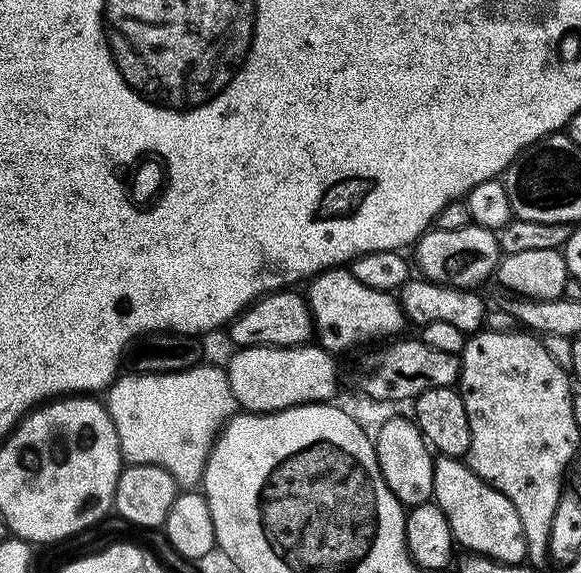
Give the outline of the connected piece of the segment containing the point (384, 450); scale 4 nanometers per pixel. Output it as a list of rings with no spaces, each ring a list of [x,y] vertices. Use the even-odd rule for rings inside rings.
[[[388,418],[374,434],[376,459],[384,477],[384,483],[394,492],[394,496],[406,508],[429,501],[434,488],[434,454],[424,440],[415,421],[404,418]]]

